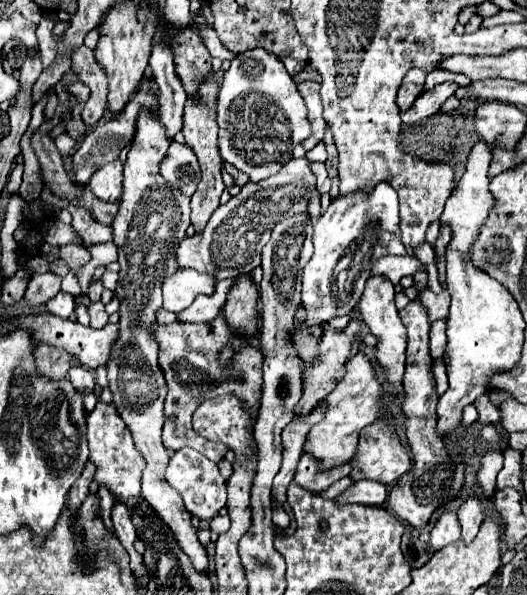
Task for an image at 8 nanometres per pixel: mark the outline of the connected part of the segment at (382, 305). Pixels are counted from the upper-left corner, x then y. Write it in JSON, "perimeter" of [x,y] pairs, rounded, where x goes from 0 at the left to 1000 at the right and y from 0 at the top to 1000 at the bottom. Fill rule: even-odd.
{"perimeter":[[[717,461],[717,464],[702,464],[694,471],[694,484],[691,484],[691,494],[679,508],[679,518],[687,521],[687,541],[698,545],[702,558],[710,565],[721,568],[717,575],[717,608],[729,615],[732,622],[732,632],[736,632],[736,642],[748,645],[748,659],[759,659],[763,655],[763,629],[767,629],[767,588],[770,588],[770,551],[755,531],[755,521],[751,521],[751,511],[748,511],[748,477]]]}

